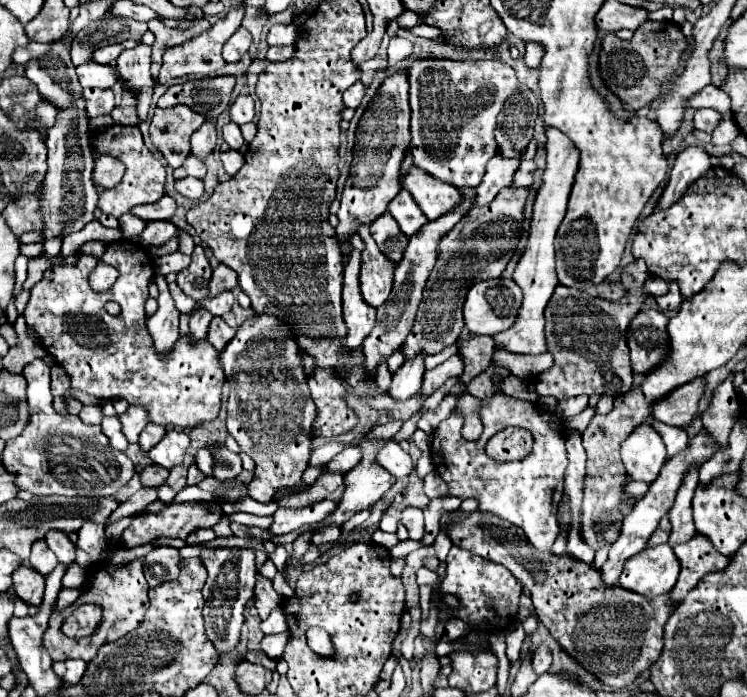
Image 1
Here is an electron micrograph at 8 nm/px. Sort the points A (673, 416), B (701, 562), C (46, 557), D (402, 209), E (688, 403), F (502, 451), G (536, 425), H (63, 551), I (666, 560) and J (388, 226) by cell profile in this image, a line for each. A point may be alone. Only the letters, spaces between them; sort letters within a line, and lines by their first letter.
A E
B
C
D
F
G
H
I
J

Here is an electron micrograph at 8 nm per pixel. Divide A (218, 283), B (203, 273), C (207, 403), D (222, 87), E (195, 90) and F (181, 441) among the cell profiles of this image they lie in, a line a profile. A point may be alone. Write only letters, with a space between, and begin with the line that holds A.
A
B
C
D E
F

